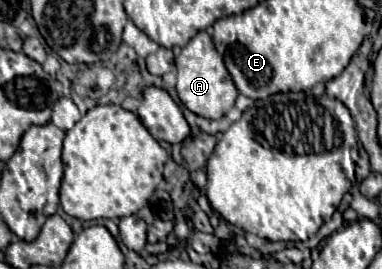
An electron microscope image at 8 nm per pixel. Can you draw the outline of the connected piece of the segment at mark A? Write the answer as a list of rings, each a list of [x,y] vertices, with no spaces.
[[[200,31],[190,39],[186,47],[182,47],[182,53],[176,57],[176,69],[178,69],[178,83],[176,91],[186,109],[200,117],[208,119],[220,119],[224,117],[236,103],[238,89],[234,87],[234,81],[230,79],[230,73],[226,71],[226,65],[222,63],[222,57],[214,49],[212,37],[206,31]]]

